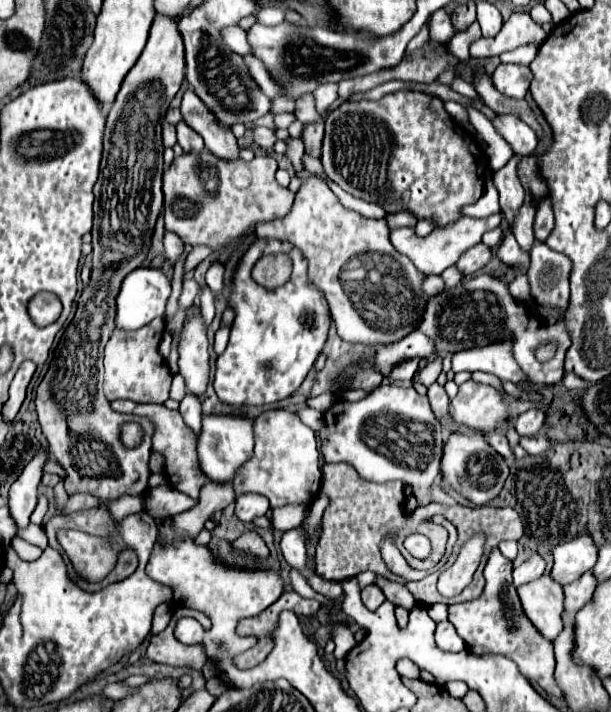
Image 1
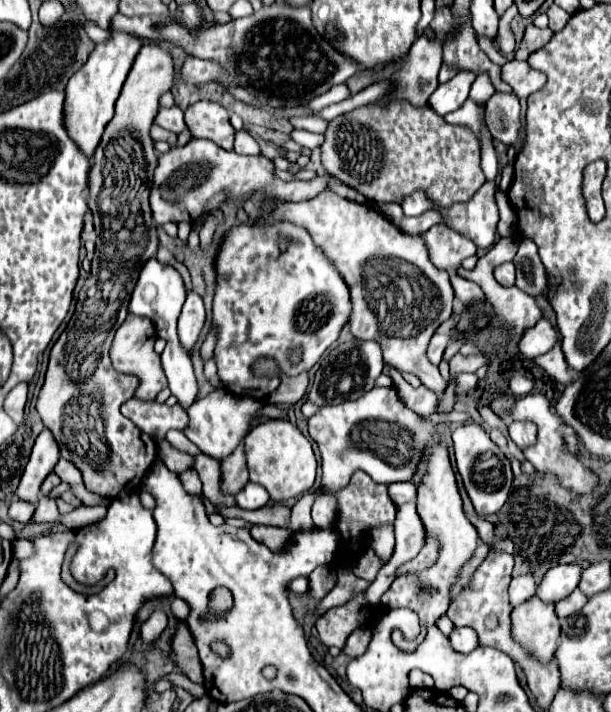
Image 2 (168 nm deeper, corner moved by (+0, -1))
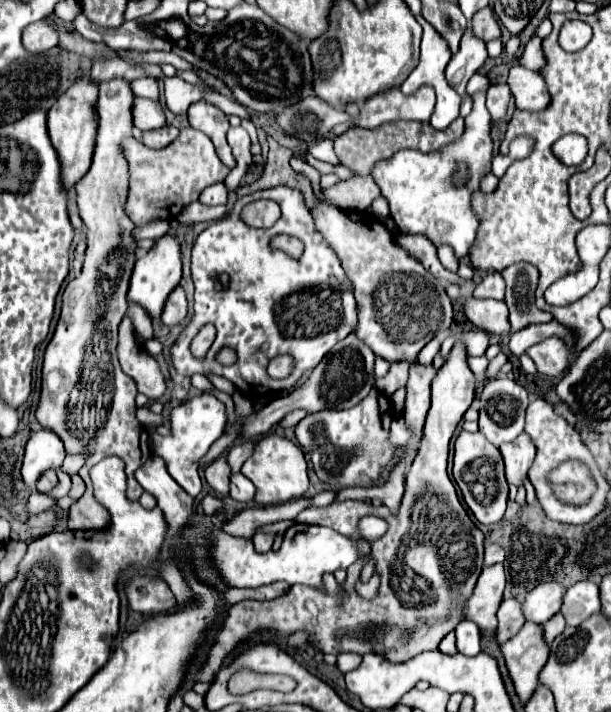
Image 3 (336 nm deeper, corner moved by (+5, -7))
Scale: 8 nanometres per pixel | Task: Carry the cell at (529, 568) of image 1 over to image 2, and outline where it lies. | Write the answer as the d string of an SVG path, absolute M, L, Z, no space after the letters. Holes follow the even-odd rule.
M519 575L519 577L511 579L511 585L509 585L511 605L519 605L519 603L531 599L533 595L535 595L535 579L533 579L533 575Z

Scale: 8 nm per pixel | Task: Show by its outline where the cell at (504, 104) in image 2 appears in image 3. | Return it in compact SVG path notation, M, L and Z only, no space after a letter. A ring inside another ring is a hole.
M492 83L486 95L486 107L492 115L492 123L500 121L506 115L506 105L510 101L510 89L506 83Z

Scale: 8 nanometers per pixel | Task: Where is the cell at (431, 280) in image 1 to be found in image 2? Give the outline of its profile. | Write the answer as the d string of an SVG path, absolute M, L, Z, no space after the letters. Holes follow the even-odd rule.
M457 273L451 275L451 287L455 291L455 297L463 303L473 303L473 301L479 301L479 299L485 299L483 291L479 289L479 285L475 285L473 281L467 281L463 277L459 277Z

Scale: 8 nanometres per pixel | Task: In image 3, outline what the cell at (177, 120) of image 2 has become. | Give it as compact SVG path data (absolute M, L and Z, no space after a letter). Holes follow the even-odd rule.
M136 97L134 99L134 125L138 129L142 129L142 131L164 127L166 119L164 119L162 105L158 101L154 101L154 99Z

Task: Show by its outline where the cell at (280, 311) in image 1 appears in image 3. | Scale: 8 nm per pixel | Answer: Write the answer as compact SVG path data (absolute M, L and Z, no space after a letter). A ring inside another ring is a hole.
M272 187L244 195L234 203L226 217L216 223L218 225L206 227L192 247L194 313L170 347L172 365L186 377L192 377L196 371L222 375L250 399L268 391L290 391L306 371L322 361L336 341L354 331L358 307L350 279L346 277L338 255L324 241L322 233L318 233L314 217L298 189ZM258 199L272 199L282 209L282 217L270 229L254 229L240 221L240 209ZM282 233L298 237L304 243L304 253L298 259L270 247L270 239ZM206 323L212 323L218 333L206 359L198 361L190 353L190 341ZM222 347L236 351L238 359L234 365L220 365L216 361ZM276 355L290 355L294 359L292 375L282 381L272 379L266 373L270 359Z

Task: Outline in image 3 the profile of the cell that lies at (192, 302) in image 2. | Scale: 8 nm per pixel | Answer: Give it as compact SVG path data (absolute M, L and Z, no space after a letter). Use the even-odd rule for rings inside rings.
M178 285L178 289L174 289L174 293L170 293L170 297L166 299L166 305L162 309L162 323L176 325L186 317L186 313L188 313L188 301L184 289Z

